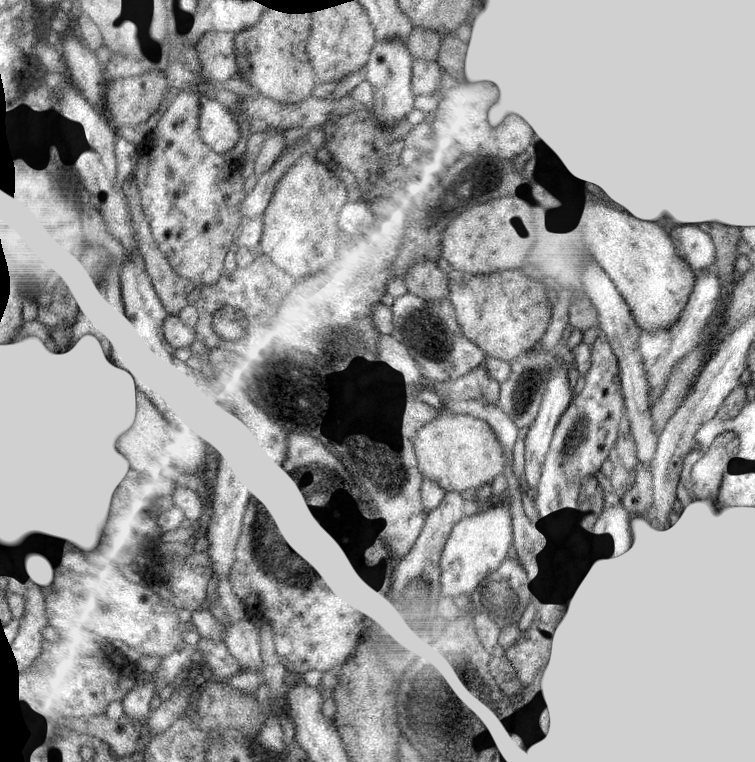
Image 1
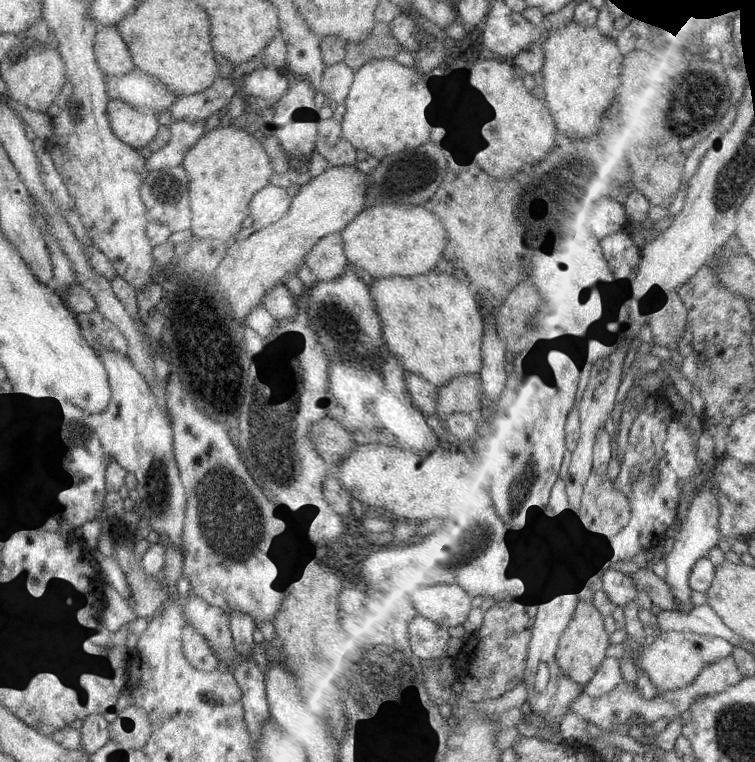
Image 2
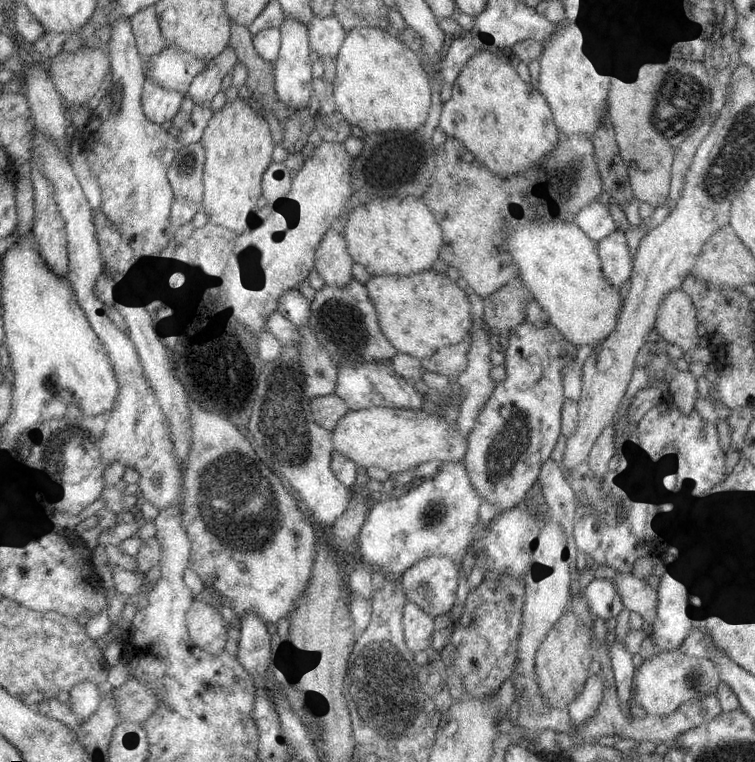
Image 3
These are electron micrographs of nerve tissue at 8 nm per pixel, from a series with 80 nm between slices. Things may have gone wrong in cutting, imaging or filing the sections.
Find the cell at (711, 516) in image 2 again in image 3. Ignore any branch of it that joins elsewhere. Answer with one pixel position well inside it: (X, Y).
(672, 622)

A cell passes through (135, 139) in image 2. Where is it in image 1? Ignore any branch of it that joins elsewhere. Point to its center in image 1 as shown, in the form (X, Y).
(217, 127)

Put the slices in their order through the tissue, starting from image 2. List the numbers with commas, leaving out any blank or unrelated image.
2, 3, 1

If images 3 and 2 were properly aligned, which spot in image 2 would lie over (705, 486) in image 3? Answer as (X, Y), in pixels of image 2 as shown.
(689, 478)

